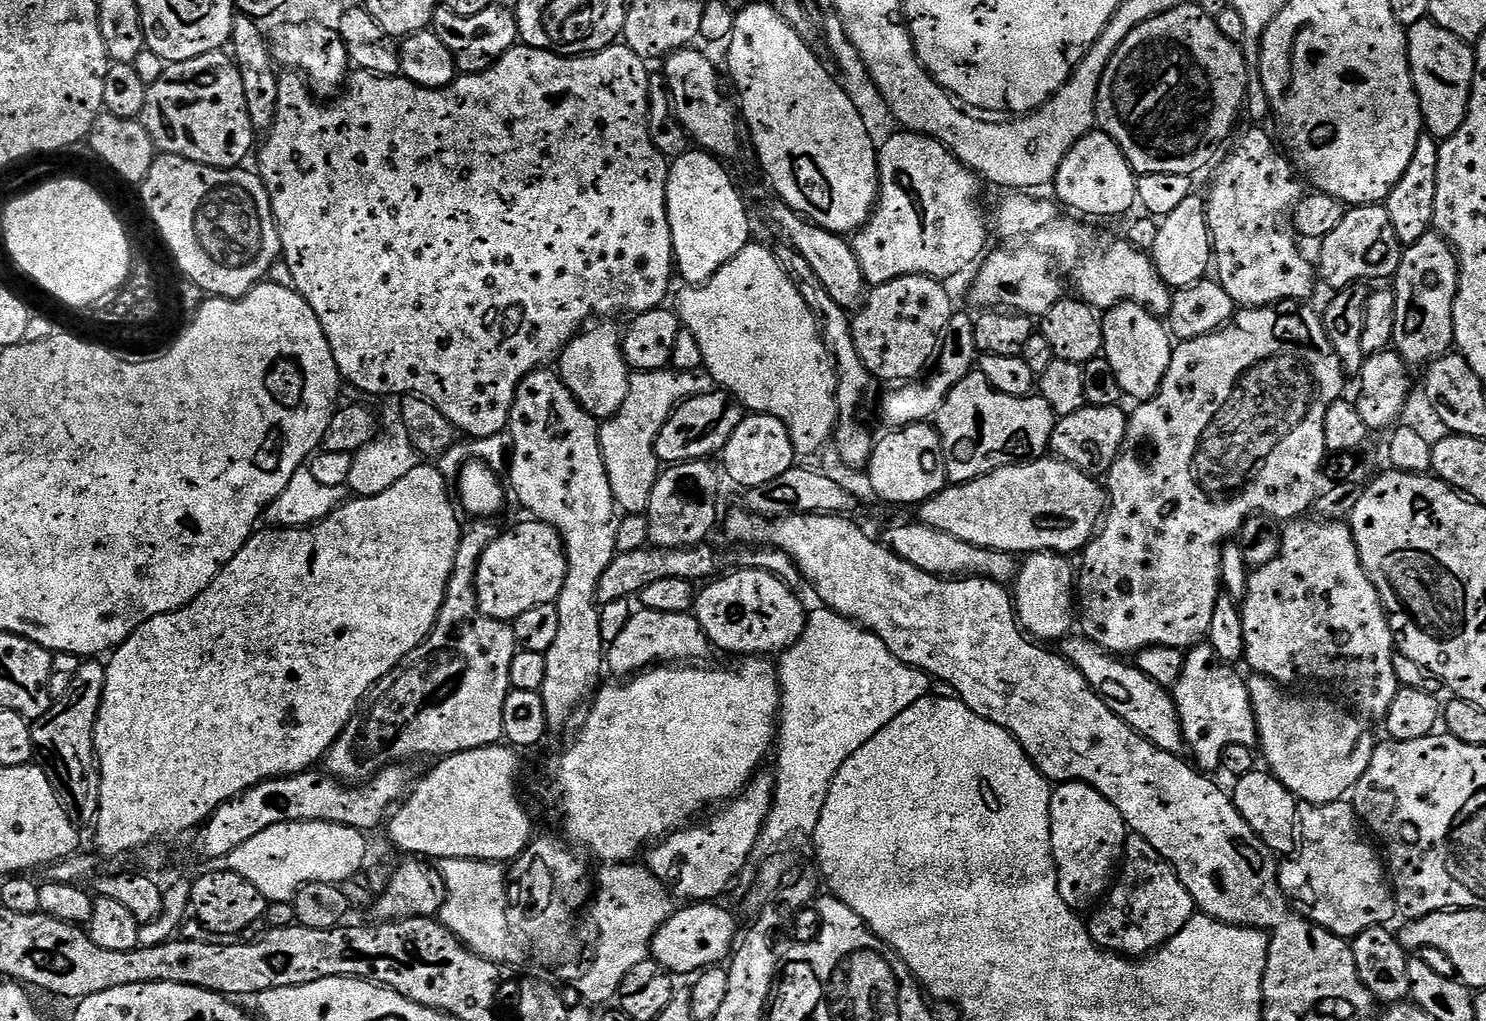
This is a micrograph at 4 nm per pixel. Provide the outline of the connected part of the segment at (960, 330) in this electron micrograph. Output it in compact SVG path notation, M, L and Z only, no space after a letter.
M960 312L953 313L945 330L942 330L942 334L935 342L934 354L928 372L928 375L930 374L928 384L910 382L889 389L885 394L880 404L880 412L883 420L888 424L887 427L897 428L908 424L925 423L935 417L949 390L973 371L978 354L974 342L974 324L975 321L971 315L960 314Z

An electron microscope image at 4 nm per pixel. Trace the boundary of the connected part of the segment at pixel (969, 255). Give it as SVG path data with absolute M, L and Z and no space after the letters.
M896 130L896 133L885 144L881 143L879 145L876 161L878 162L878 174L880 175L880 195L876 197L876 206L872 210L871 218L854 233L850 240L854 254L858 258L858 266L869 285L885 284L894 278L902 278L903 276L932 276L935 280L948 282L951 276L966 271L968 267L971 269L985 255L986 249L989 247L987 244L988 232L990 236L990 220L989 217L988 220L984 217L984 208L980 205L982 181L975 172L970 171L963 164L959 156L955 156L942 142L924 136L921 132Z

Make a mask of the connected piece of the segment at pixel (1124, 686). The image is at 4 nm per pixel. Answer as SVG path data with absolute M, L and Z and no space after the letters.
M1072 634L1063 641L1062 655L1064 659L1086 678L1090 690L1133 728L1142 738L1146 738L1155 748L1169 752L1172 756L1180 756L1184 747L1184 732L1180 729L1180 719L1176 713L1176 703L1172 701L1172 693L1163 688L1158 682L1146 678L1142 670L1134 666L1123 664L1123 659L1117 658L1113 653L1099 648L1093 640L1087 640L1082 634Z

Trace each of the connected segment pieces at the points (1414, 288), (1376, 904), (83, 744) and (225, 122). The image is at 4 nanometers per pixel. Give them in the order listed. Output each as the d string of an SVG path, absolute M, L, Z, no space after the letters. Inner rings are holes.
M1429 230L1418 242L1407 245L1401 251L1400 265L1394 277L1394 328L1392 344L1395 351L1400 353L1405 364L1427 366L1432 361L1449 355L1453 351L1456 339L1454 338L1454 302L1456 291L1460 285L1460 262L1456 259L1455 251L1439 232Z
M1347 799L1329 804L1301 803L1296 865L1292 868L1292 876L1285 875L1282 880L1282 887L1295 911L1311 924L1345 938L1355 938L1362 930L1391 925L1391 920L1398 916L1385 861L1375 847L1372 849L1364 841L1363 835L1356 811ZM1348 858L1356 868L1352 874L1348 870Z
M92 658L81 663L66 694L55 697L52 708L32 724L35 759L50 778L66 814L78 826L95 825L100 801L100 766L96 763L94 730L106 686L105 665Z
M224 50L207 52L186 62L168 64L162 78L148 85L142 123L161 153L169 152L211 168L241 167L245 163L243 160L254 152L254 144L252 148L254 129L250 122L250 114L246 114L246 94L242 94L242 74L238 74L235 60Z

